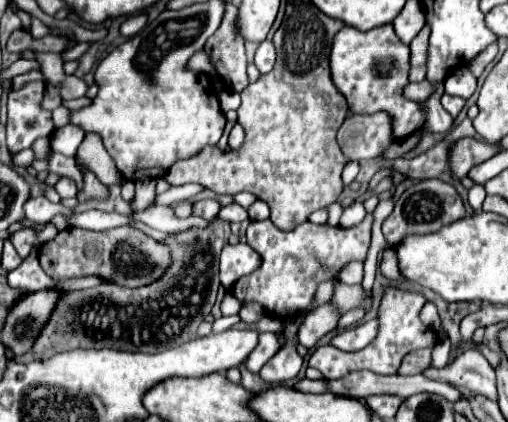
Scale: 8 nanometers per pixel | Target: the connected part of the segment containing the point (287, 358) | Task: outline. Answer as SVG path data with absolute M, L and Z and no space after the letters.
M294 317L285 322L286 345L260 369L260 377L266 383L286 383L294 379L302 367L302 357L298 355L294 343L299 343L297 332L300 317Z

